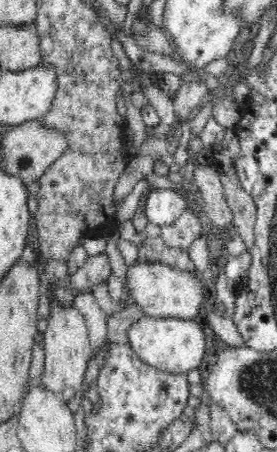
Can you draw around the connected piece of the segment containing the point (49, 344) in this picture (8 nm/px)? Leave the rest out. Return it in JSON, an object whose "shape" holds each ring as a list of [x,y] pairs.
{"shape":[[[50,294],[50,308],[52,310],[48,318],[48,328],[43,334],[45,366],[40,385],[58,393],[67,404],[71,398],[76,398],[84,380],[88,361],[91,359],[89,332],[85,318],[75,306],[70,308],[58,306],[58,300],[54,298],[54,294]]]}

